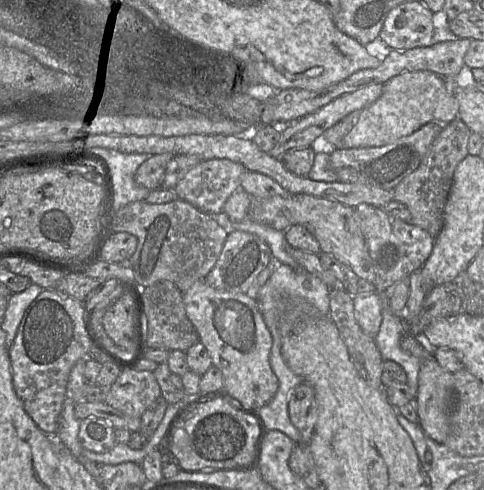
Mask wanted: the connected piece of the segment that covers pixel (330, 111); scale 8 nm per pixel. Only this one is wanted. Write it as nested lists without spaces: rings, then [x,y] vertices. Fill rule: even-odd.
[[[372,83],[364,85],[353,92],[342,94],[341,96],[333,99],[326,105],[302,118],[287,123],[284,126],[279,126],[281,137],[276,145],[268,152],[268,154],[280,160],[284,153],[286,153],[290,149],[299,147],[310,147],[316,138],[318,138],[327,129],[339,122],[346,115],[348,115],[352,111],[361,111],[374,103],[381,96],[382,90],[382,83]]]

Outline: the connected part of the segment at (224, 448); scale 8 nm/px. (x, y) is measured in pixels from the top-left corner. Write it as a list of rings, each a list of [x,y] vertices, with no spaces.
[[[223,400],[200,405],[174,429],[171,451],[184,471],[212,473],[236,467],[255,467],[259,457],[260,422]]]

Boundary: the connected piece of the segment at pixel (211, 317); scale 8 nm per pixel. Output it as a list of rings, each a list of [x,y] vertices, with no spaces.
[[[198,280],[183,293],[186,313],[207,349],[212,366],[223,374],[224,388],[244,408],[259,410],[275,396],[279,381],[270,365],[273,337],[256,298],[215,289]]]

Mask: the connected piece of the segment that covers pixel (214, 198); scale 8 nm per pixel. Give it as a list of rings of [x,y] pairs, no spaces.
[[[228,159],[201,161],[187,172],[173,190],[178,199],[184,200],[200,211],[211,214],[223,212],[227,199],[241,188],[241,175],[246,168]]]

